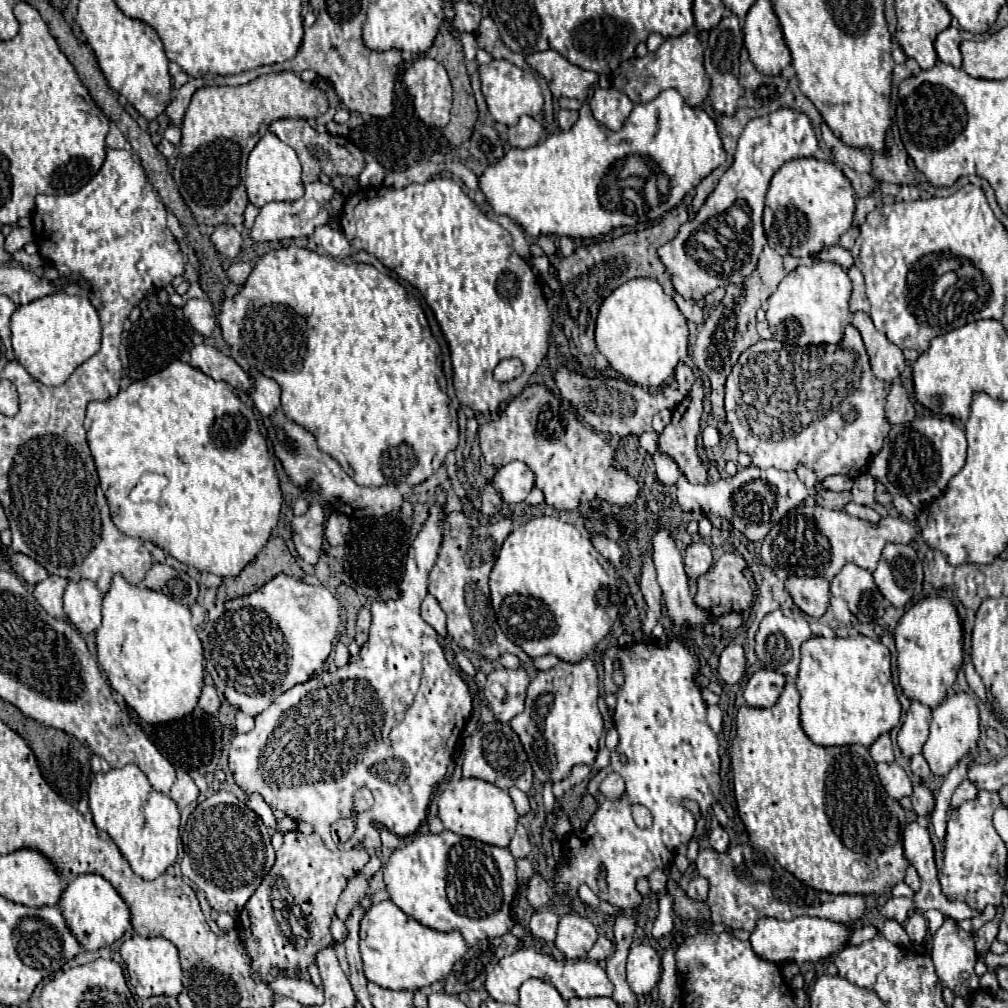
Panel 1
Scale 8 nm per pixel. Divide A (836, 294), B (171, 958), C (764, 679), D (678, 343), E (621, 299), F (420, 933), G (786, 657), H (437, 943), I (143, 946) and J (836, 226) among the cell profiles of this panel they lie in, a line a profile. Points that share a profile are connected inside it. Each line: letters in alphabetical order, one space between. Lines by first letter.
A
B I
C
D E
F H
G
J

